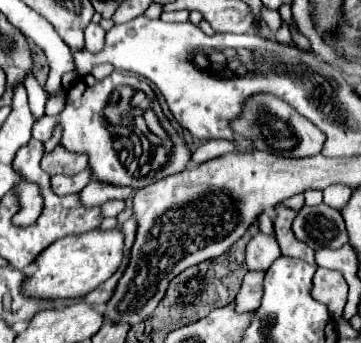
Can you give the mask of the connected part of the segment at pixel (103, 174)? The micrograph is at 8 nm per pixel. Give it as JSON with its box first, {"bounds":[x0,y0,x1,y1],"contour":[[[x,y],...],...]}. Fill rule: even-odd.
{"bounds":[32,72,192,188],"contour":[[[112,72],[104,80],[96,80],[92,74],[80,76],[68,90],[66,108],[56,116],[42,116],[32,134],[46,142],[54,136],[56,126],[62,128],[60,146],[68,152],[86,154],[92,178],[106,184],[144,188],[186,170],[192,160],[188,144],[164,116],[152,88],[130,72]]]}

